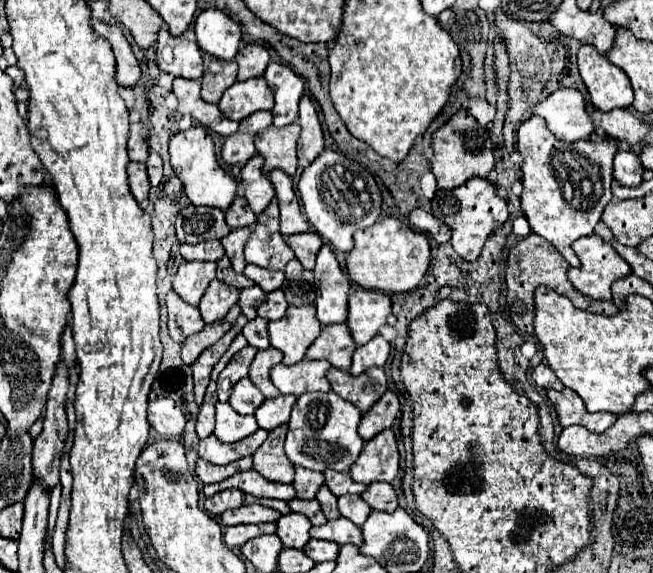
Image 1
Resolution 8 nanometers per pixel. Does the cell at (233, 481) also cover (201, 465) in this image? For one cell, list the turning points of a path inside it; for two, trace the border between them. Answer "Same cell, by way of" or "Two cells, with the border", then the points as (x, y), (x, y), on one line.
Two cells, with the border (205, 485), (221, 482), (222, 480), (226, 480), (226, 478), (230, 478), (230, 476), (233, 476), (234, 474)

